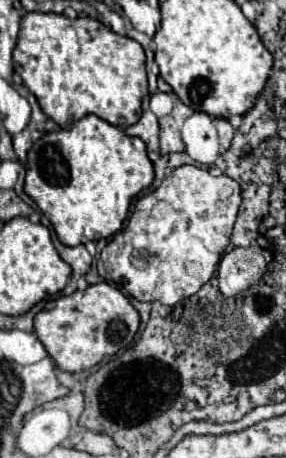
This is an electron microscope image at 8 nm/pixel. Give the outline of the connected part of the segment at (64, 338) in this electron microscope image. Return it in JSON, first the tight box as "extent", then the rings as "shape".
{"extent":[34,282,140,372],"shape":[[[108,282],[88,286],[84,292],[76,290],[70,296],[60,296],[52,310],[42,310],[34,318],[34,332],[42,340],[50,358],[64,372],[82,372],[96,366],[104,356],[116,354],[134,342],[140,316],[130,300]]]}

